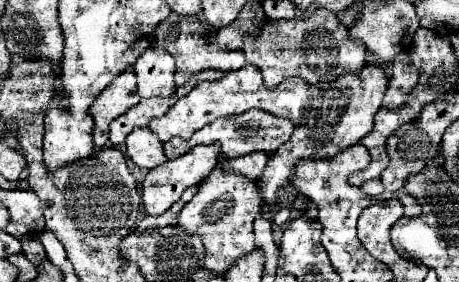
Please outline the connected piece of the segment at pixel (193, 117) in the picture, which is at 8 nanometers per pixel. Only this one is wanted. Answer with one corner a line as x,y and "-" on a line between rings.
367,63
359,73
345,73
329,83
309,85
301,77
289,77
275,89
265,87
261,71
257,71
253,65
245,65
239,71
225,73
225,77
219,81
193,87
193,91
183,99
177,99
163,117
153,119
149,129
165,143
171,137
191,139
195,131
213,119
241,115
249,109
261,109
271,115
293,113
291,117
303,117
301,121
295,121
297,129
309,129
309,159
329,159
339,151
355,145
373,129
373,117
383,105
387,87
389,79
383,73
383,67
371,63

